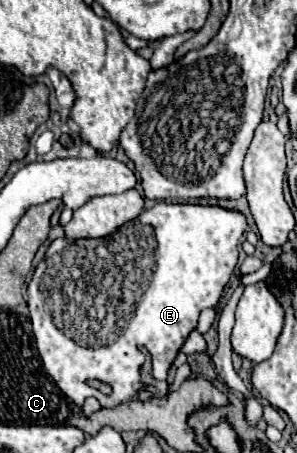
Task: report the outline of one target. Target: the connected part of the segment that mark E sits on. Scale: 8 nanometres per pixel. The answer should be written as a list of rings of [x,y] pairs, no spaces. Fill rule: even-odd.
[[[160,202],[148,210],[142,210],[136,220],[126,222],[106,238],[56,238],[36,266],[28,284],[28,308],[40,358],[58,388],[78,406],[82,406],[88,396],[94,396],[104,408],[136,398],[138,390],[142,388],[140,366],[144,358],[136,356],[140,346],[144,346],[152,356],[150,374],[156,380],[166,380],[172,360],[182,348],[186,336],[196,328],[200,310],[214,308],[218,304],[220,294],[236,268],[238,240],[246,230],[246,218],[240,212],[224,210],[220,206]],[[108,332],[110,336],[116,336],[110,338],[114,344],[106,344]],[[94,378],[108,382],[112,386],[112,394],[106,396],[96,390],[90,384]]]

